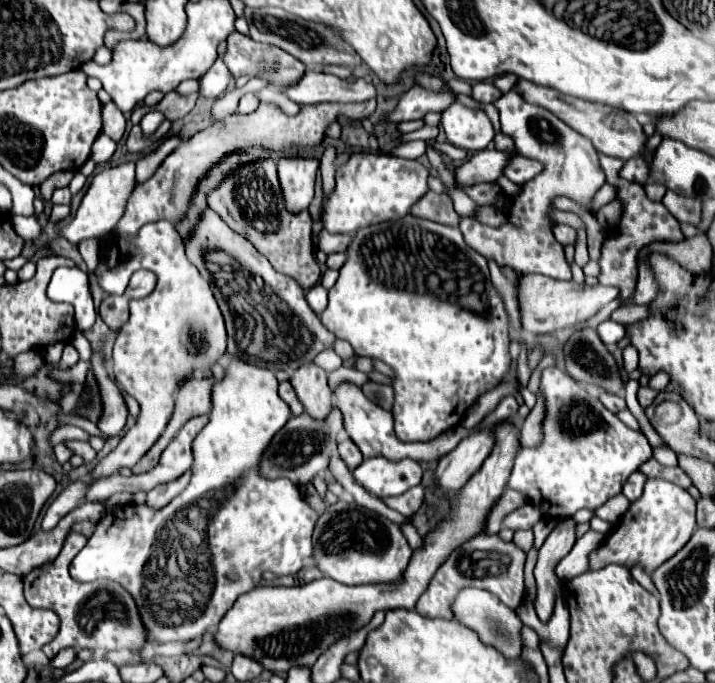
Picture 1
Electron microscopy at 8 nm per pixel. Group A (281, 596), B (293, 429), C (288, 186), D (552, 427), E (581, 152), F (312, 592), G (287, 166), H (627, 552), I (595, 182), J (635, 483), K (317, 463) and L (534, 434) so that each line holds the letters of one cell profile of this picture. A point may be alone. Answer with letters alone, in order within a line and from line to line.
A F
B K
C G
D
E I
H
J
L

